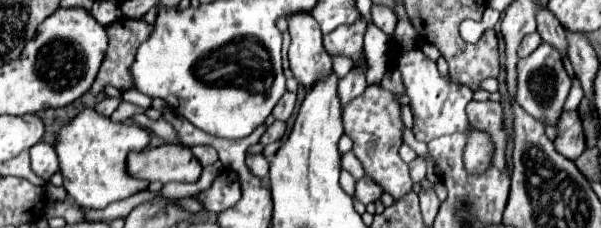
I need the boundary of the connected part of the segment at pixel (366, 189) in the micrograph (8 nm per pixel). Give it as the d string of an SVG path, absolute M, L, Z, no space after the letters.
M364 176L364 178L360 178L360 180L356 182L354 198L356 198L356 200L360 200L362 204L376 202L376 200L380 198L380 194L382 194L382 188L378 188L378 184L376 184L372 178Z

